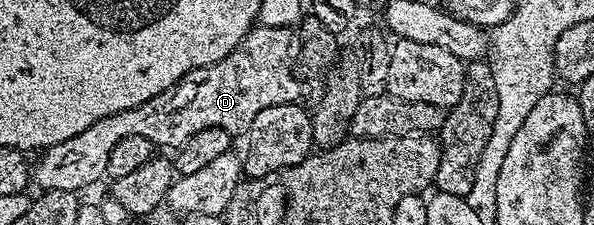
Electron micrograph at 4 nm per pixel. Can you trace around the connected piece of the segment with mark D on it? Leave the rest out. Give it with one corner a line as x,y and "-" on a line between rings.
254,26
250,32
245,35
243,38
243,42
239,42
239,46
235,46
235,50
231,50
231,54
227,54
227,58
219,58
219,62
215,62
211,66
203,66
202,68
196,68
195,70
191,70
181,81
177,84
174,84
173,87
168,88
167,90
163,90
163,94
155,94
155,98
151,98
147,102
143,102
139,106
135,106
131,110
119,110
119,114
111,114
110,116
104,116
103,118
99,118
96,120
91,126
87,126
87,130
83,130
83,134
75,134
75,138
67,138
67,142
59,142
55,146
51,146
50,148
44,149
40,153
41,161
38,164
35,164
35,184
38,184
38,189
50,192
51,190
67,190
68,192
80,193
82,191
81,188
85,188
88,184
93,184
97,179
102,179
105,176
105,171
107,170
107,158
111,158
111,150
115,150
115,145
118,142
123,142
123,138
131,138
134,136
135,138
147,138
147,142
151,142
158,149
161,150
169,150
165,148
170,148
170,150
176,150
181,147
182,144
186,144
191,138
195,138
195,134
199,134
199,130
207,130
208,128
222,128
223,130
227,130
231,134
237,134
237,132
241,132
241,134
248,133
249,127
251,126
251,122
255,118
255,114
259,114
259,110
267,110
267,106
283,106
284,104
295,104
298,103
302,99
301,97
301,80
297,77
297,72
293,67
298,67
299,64
299,53
297,50
297,34
293,28
280,28
279,26

